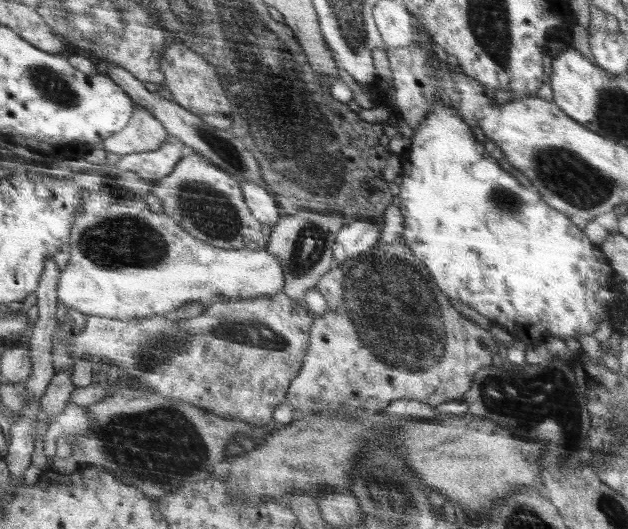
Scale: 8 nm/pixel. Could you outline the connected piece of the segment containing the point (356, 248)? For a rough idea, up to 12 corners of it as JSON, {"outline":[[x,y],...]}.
{"outline":[[356,219],[337,233],[337,264],[357,258],[377,244],[384,225]]}

